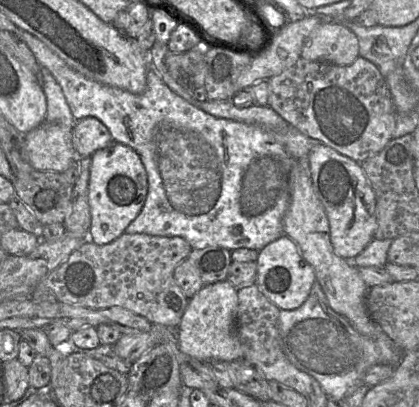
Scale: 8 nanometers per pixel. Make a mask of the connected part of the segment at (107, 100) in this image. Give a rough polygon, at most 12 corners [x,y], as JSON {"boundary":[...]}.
{"boundary":[[18,28],[45,122],[139,154],[126,233],[261,250],[320,141],[212,116],[151,67],[140,94]]}

